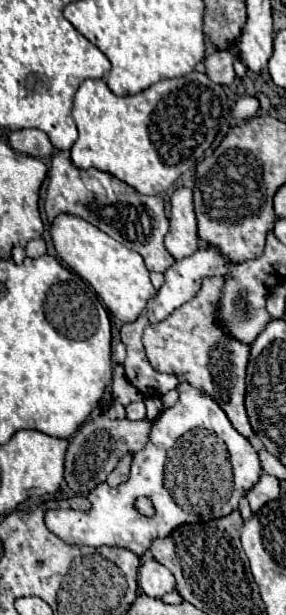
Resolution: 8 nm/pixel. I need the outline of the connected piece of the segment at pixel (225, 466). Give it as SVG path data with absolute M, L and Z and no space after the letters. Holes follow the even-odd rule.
M180 383L178 391L180 391L178 401L160 413L160 417L152 423L150 441L142 451L134 455L132 475L128 483L118 487L110 487L108 483L102 483L96 489L92 489L88 495L92 503L88 513L72 511L72 509L48 511L44 521L54 535L58 535L60 539L72 545L92 545L92 547L122 545L132 549L136 555L142 555L150 547L152 537L164 537L168 535L168 531L176 529L180 523L198 523L198 521L224 517L238 507L240 497L244 497L252 489L256 479L260 479L262 467L260 467L258 451L250 445L250 441L244 435L240 435L232 427L222 407L206 391L196 389L190 383ZM142 497L152 501L152 507L154 507L152 517L138 515L134 501Z

